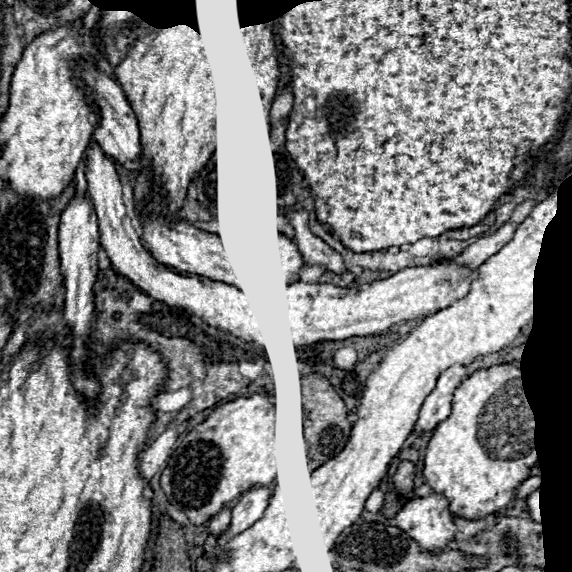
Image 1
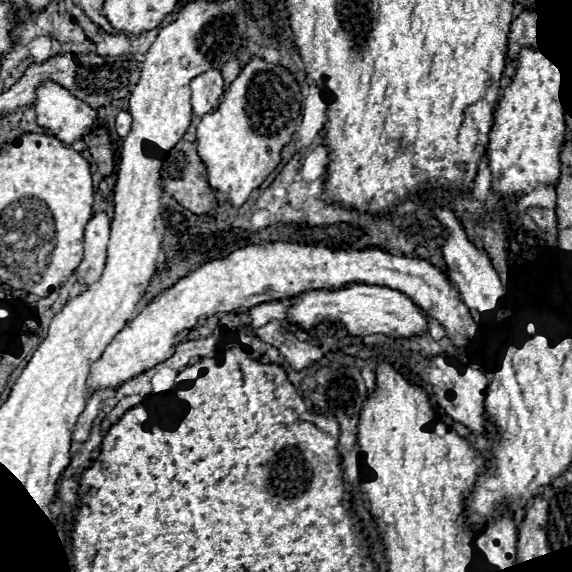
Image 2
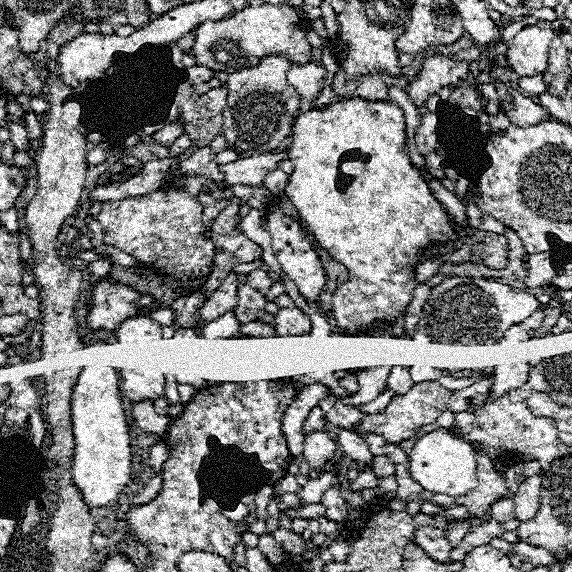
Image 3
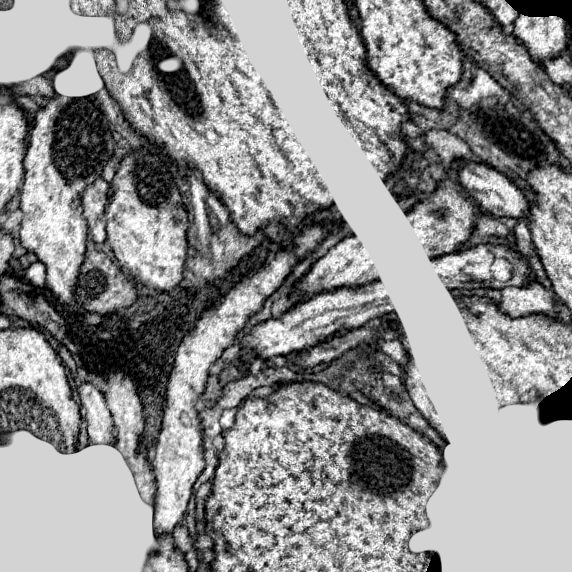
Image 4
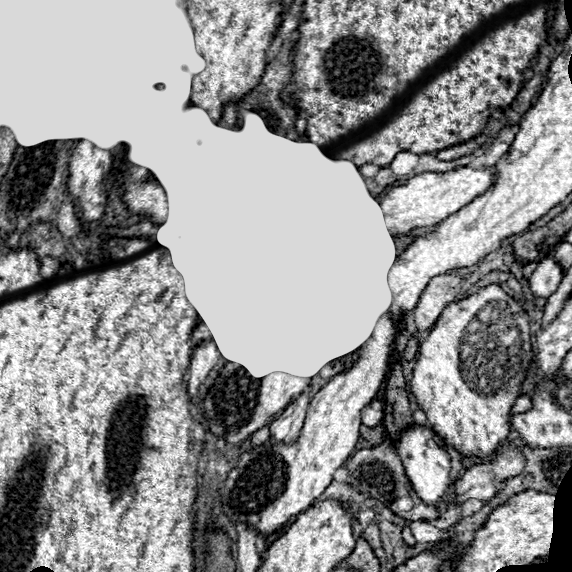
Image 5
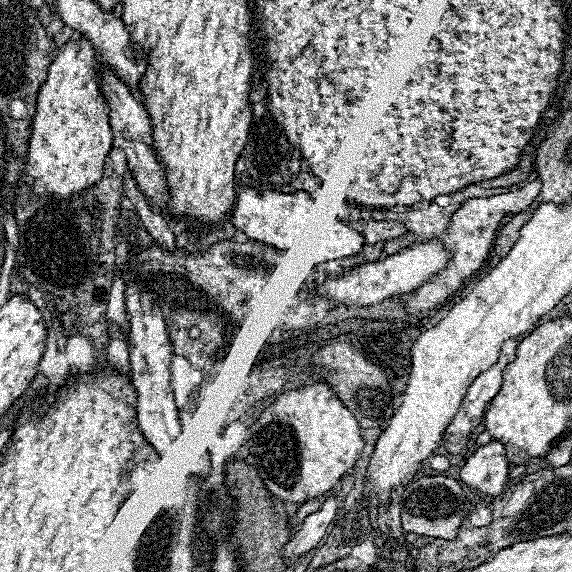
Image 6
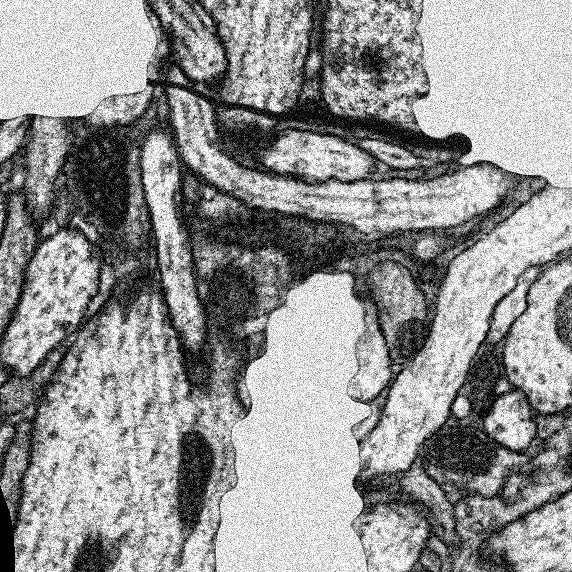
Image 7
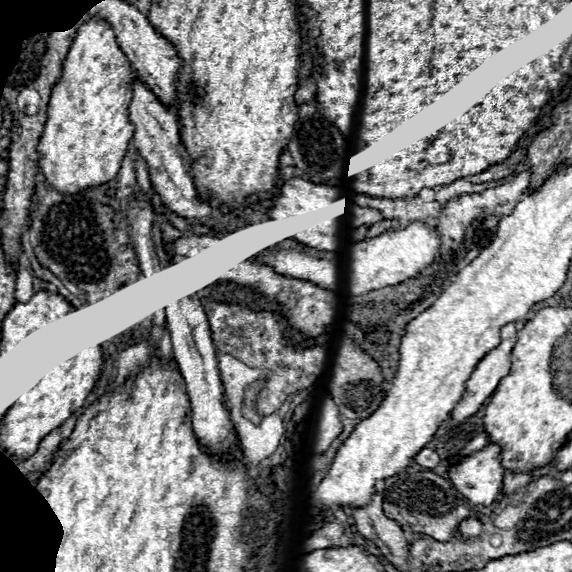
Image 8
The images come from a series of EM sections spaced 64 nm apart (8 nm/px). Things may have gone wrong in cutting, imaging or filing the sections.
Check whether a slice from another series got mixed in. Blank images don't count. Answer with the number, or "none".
3

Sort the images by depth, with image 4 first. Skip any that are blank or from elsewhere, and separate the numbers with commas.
4, 5, 2, 1, 7, 8, 6

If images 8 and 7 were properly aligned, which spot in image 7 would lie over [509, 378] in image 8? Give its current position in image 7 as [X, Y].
[519, 321]

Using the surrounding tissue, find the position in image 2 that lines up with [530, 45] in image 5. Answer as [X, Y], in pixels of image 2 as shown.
[76, 532]

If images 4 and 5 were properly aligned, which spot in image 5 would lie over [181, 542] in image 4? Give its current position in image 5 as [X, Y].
[506, 149]

